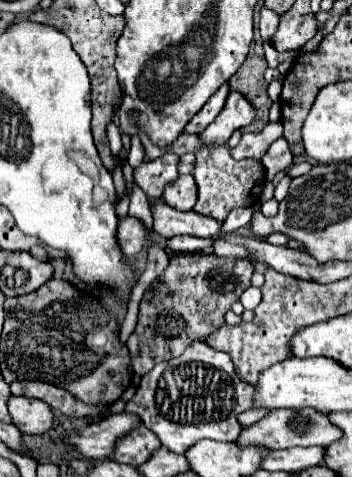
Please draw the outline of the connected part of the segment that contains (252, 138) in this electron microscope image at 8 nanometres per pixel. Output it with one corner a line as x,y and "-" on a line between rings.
270,121
268,127
264,127
260,133
244,133
240,143
232,149
234,159
244,159
244,157
254,157
262,159
268,151
268,147
278,139
284,137
284,129
280,121

